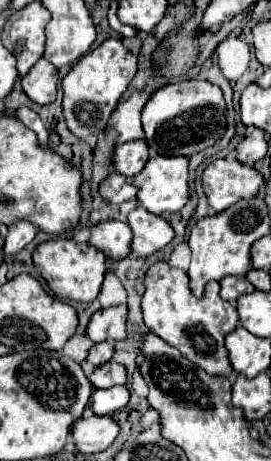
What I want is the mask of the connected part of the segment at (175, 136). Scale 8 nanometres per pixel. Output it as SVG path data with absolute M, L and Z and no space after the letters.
M180 81L160 87L142 109L142 127L148 147L158 155L190 157L212 147L226 129L226 103L220 87L208 81Z

